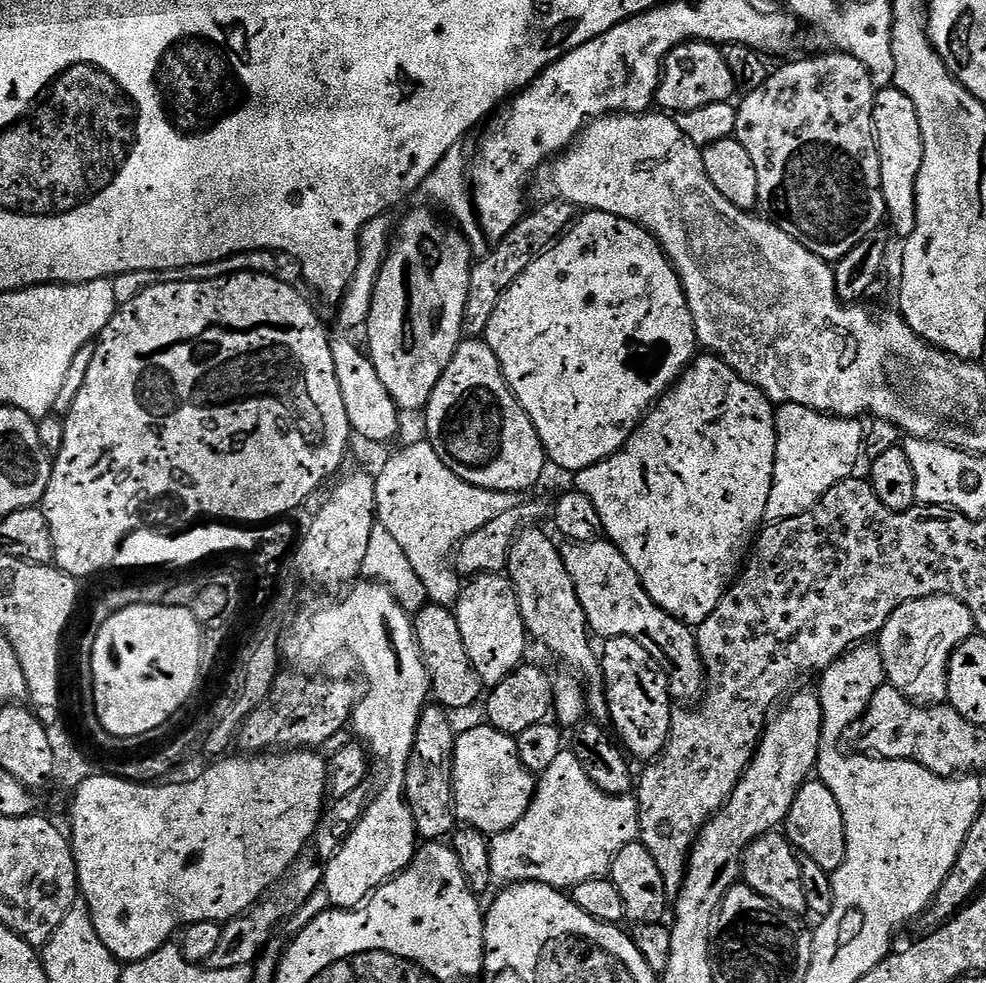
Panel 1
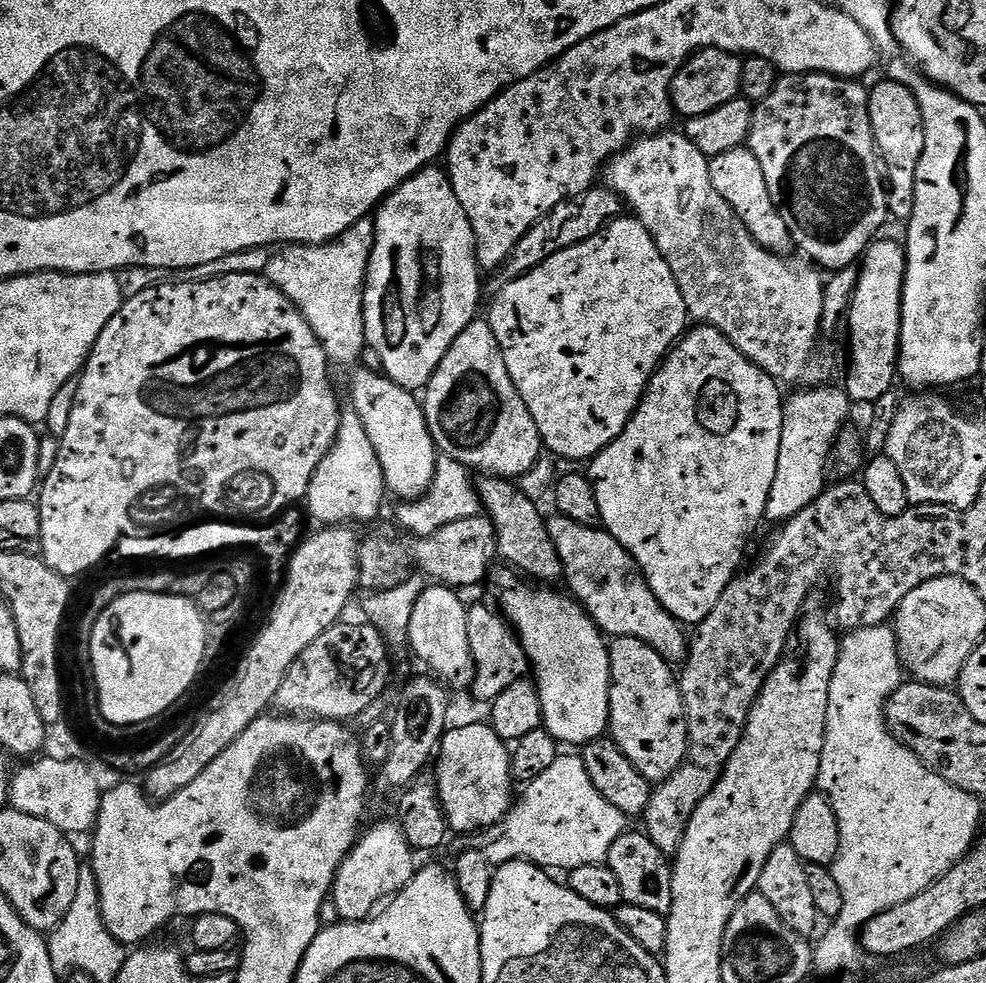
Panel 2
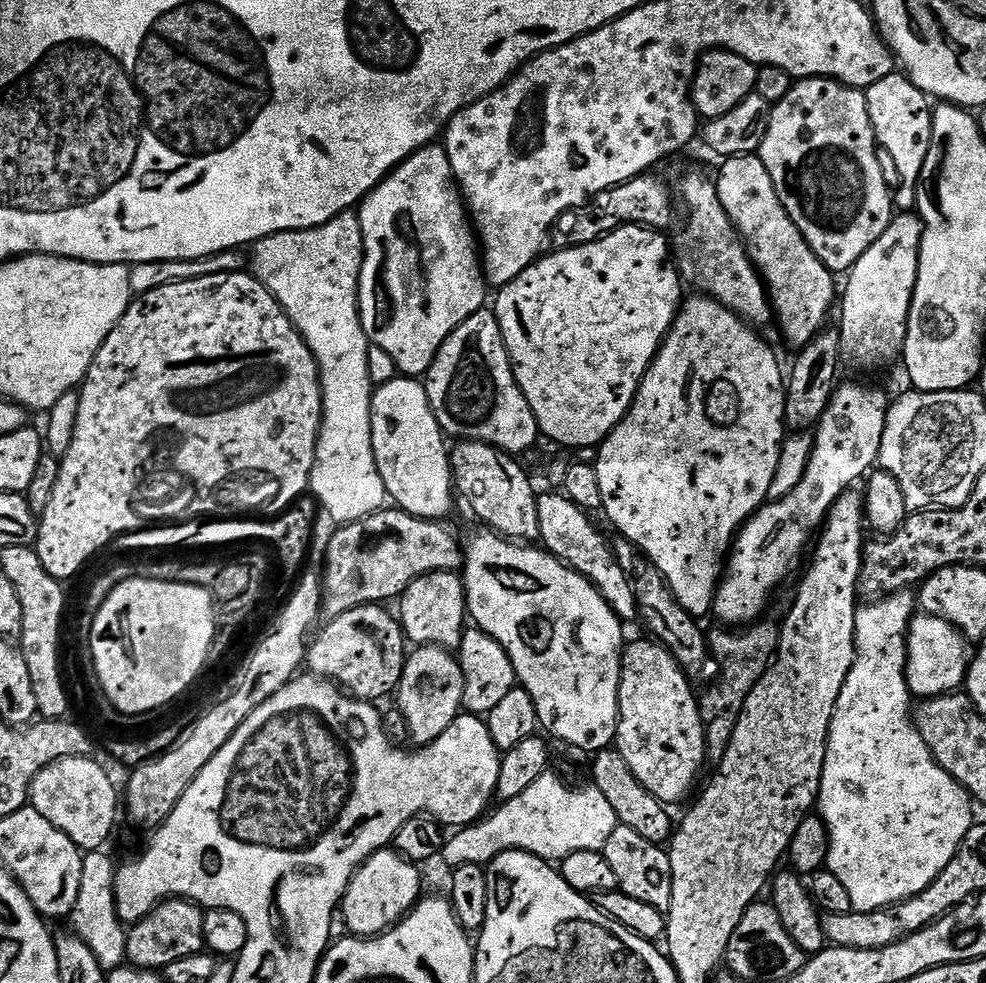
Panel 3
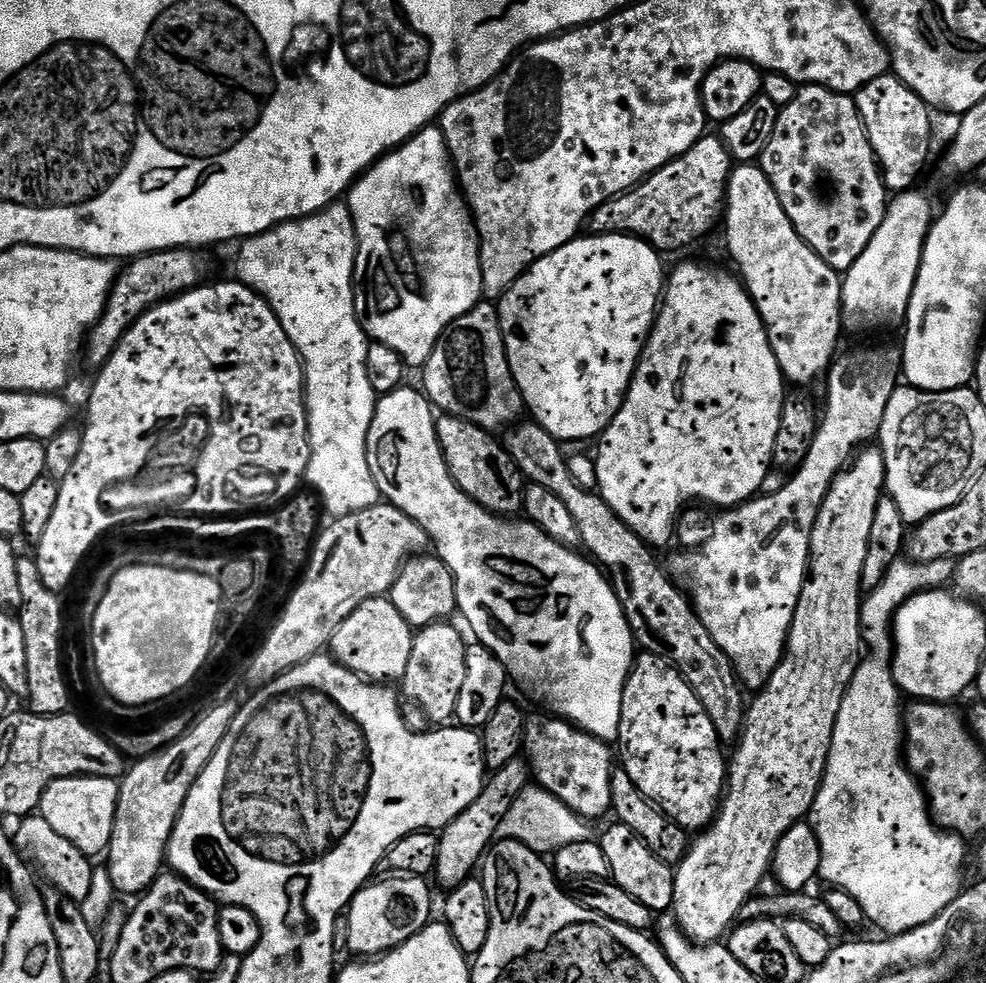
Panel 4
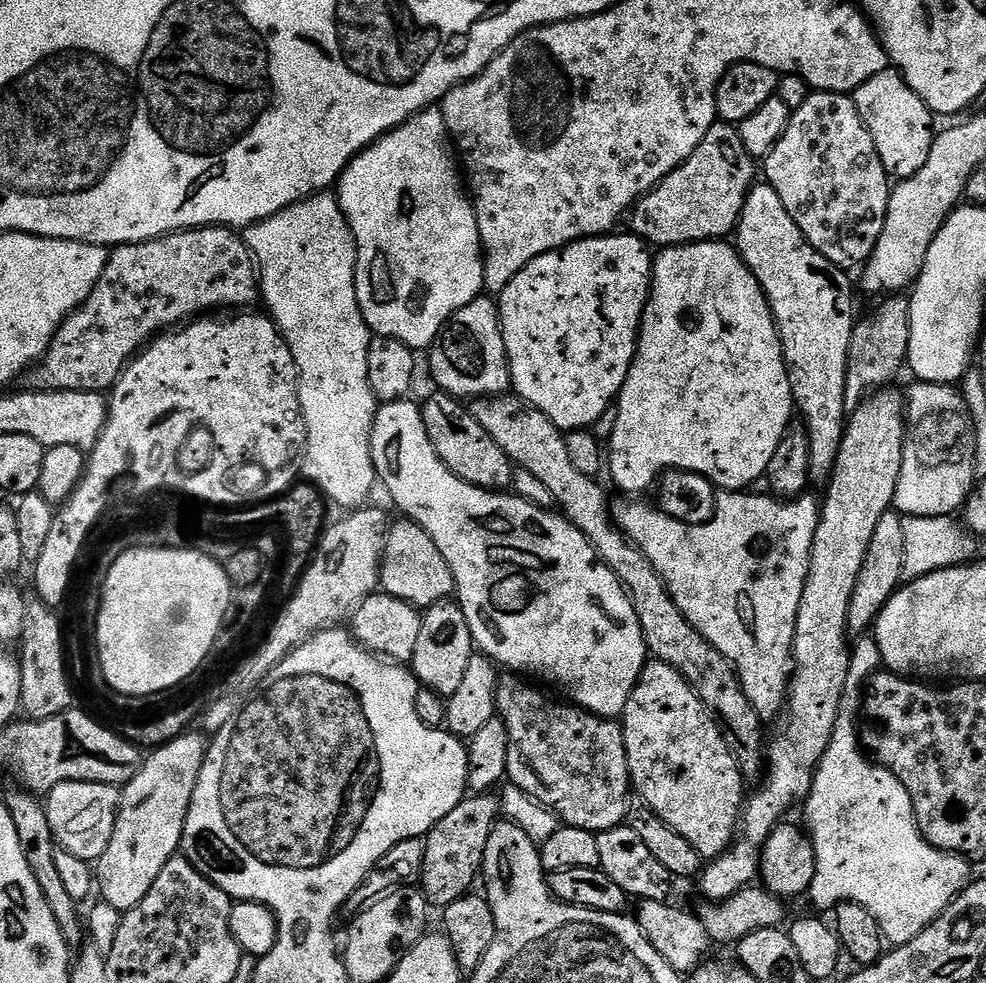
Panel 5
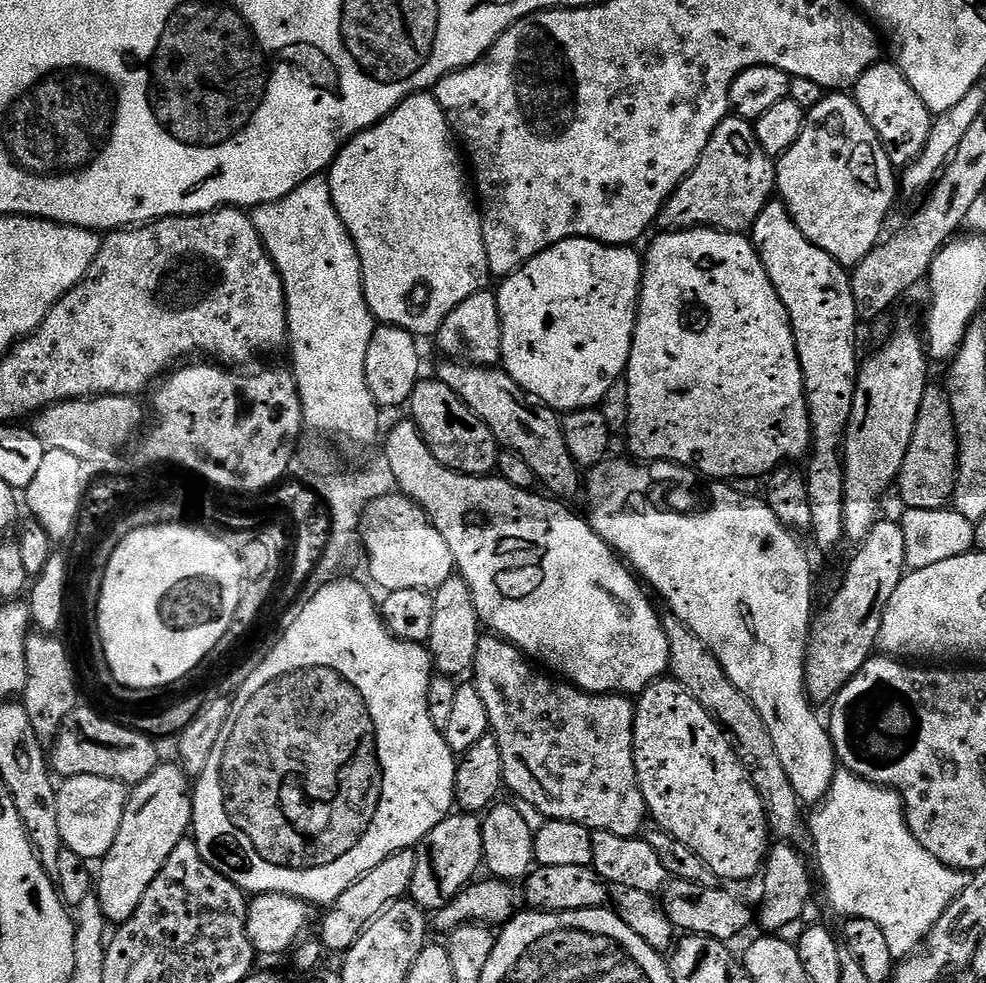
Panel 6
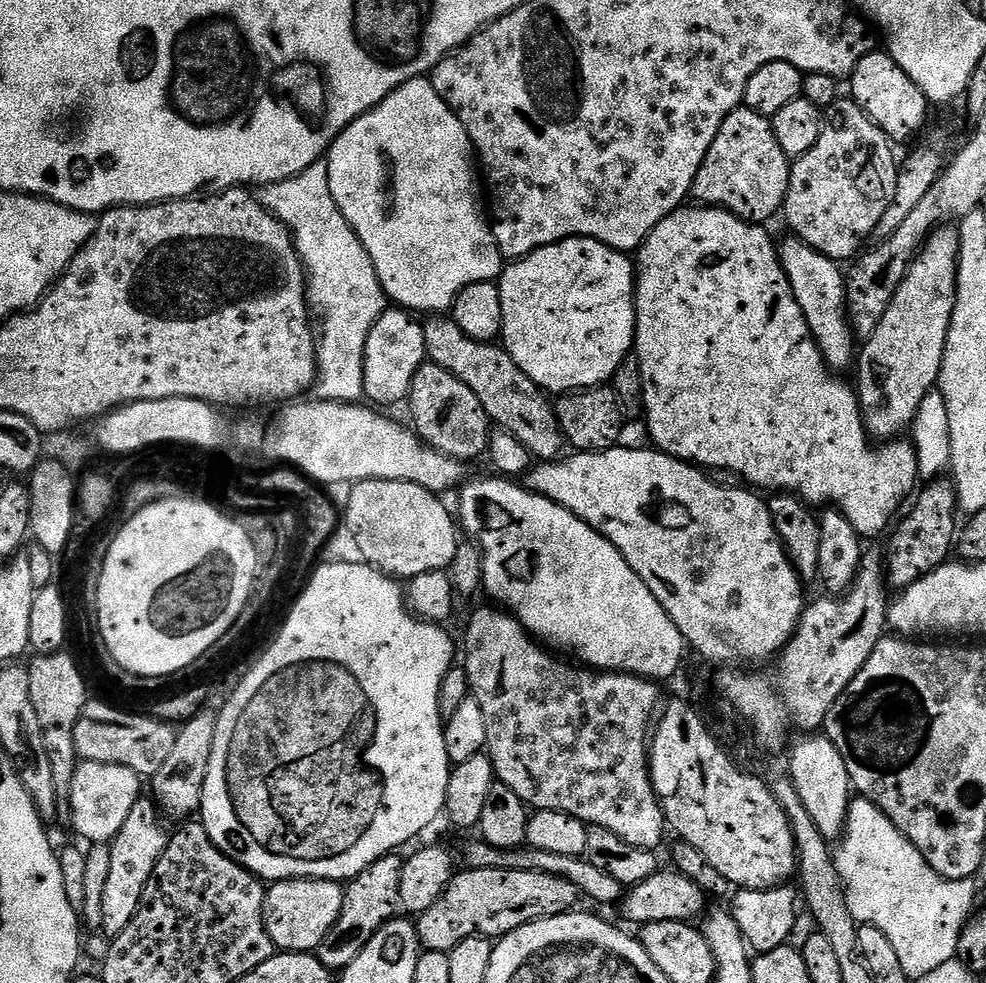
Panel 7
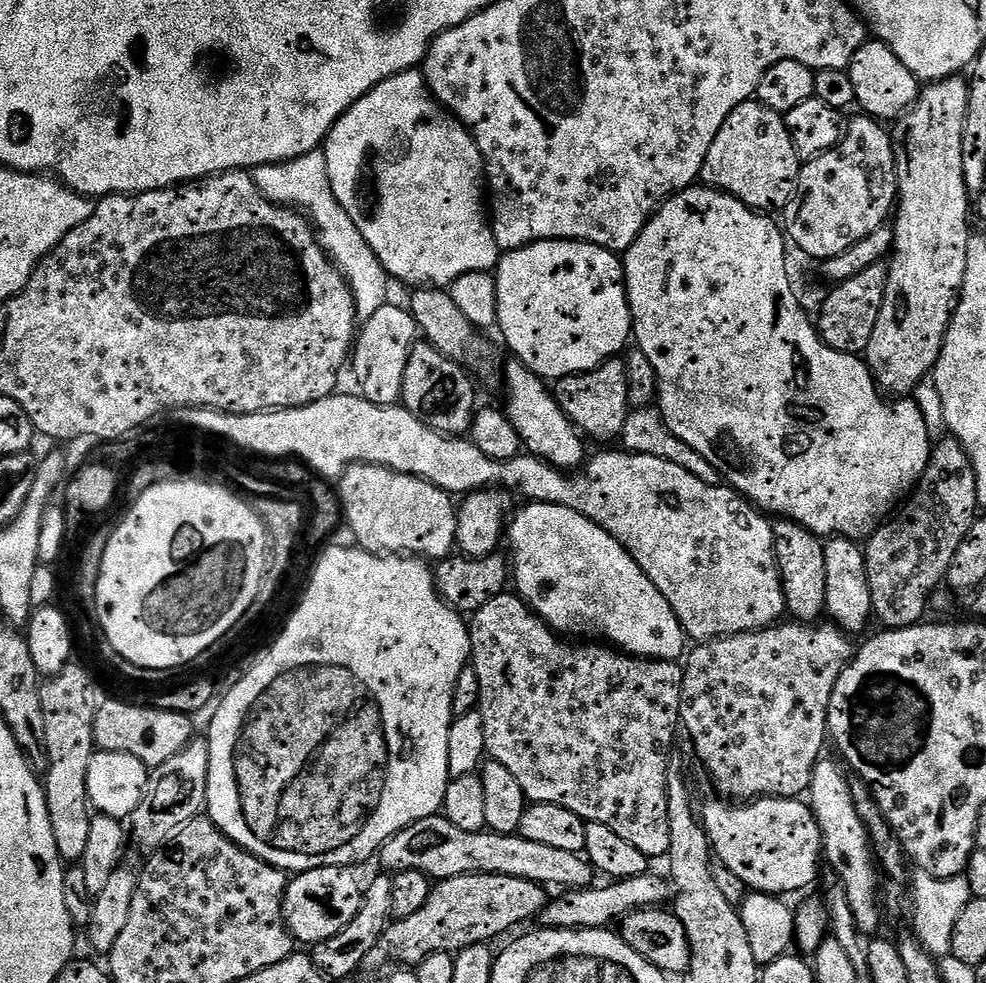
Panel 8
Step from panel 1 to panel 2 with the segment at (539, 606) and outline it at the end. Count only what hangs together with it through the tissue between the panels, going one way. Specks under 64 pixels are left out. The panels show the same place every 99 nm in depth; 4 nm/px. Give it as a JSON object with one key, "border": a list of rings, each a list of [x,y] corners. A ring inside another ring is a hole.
{"border":[[[484,476],[481,481],[476,484],[476,493],[480,495],[481,509],[496,527],[496,550],[499,559],[509,569],[515,570],[529,581],[559,581],[563,577],[564,567],[558,558],[558,550],[554,550],[554,542],[550,542],[545,513],[536,509],[539,508],[537,501],[526,498],[524,491],[511,480]]]}

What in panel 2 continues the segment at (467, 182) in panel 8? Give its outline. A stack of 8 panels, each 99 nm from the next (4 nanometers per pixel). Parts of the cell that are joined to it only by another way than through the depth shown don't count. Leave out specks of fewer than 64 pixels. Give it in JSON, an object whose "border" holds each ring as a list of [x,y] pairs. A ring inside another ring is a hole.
{"border":[[[440,166],[424,168],[406,182],[402,182],[402,186],[395,188],[384,199],[384,203],[375,209],[376,241],[368,263],[368,278],[364,281],[364,339],[367,347],[373,348],[378,358],[382,358],[383,375],[413,394],[428,387],[430,378],[434,378],[434,370],[438,370],[442,358],[446,358],[446,350],[454,346],[454,338],[458,338],[458,334],[462,334],[462,330],[466,330],[466,326],[470,326],[470,322],[477,319],[476,307],[480,304],[480,288],[482,292],[482,269],[476,260],[476,239],[470,226],[470,218],[466,218],[466,210],[462,210],[462,202],[458,202],[458,194],[454,194],[447,171],[443,167],[436,167]]]}

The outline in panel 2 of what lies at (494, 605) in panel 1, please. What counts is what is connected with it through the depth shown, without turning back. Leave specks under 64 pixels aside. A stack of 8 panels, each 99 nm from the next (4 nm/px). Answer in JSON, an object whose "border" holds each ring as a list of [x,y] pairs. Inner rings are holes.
{"border":[[[472,604],[468,610],[466,630],[470,633],[470,654],[474,654],[474,682],[470,696],[476,700],[491,702],[502,694],[513,682],[525,679],[529,675],[528,656],[520,644],[520,638],[512,630],[511,624],[495,607],[487,608],[484,604]]]}

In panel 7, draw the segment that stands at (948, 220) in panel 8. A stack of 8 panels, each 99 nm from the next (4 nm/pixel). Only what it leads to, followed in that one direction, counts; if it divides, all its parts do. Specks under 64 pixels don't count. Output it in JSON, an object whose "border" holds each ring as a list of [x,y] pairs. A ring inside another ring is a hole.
{"border":[[[956,226],[933,228],[924,245],[920,247],[920,251],[912,259],[908,273],[902,278],[886,314],[882,314],[882,322],[878,322],[874,334],[863,341],[864,349],[861,352],[859,349],[860,413],[864,419],[864,429],[868,431],[869,437],[877,441],[888,442],[907,433],[911,429],[912,419],[918,414],[918,406],[922,406],[922,398],[926,398],[926,394],[937,387],[939,371],[942,370],[943,351],[946,350],[947,331],[950,330],[951,315],[955,310],[958,266],[958,228]]]}

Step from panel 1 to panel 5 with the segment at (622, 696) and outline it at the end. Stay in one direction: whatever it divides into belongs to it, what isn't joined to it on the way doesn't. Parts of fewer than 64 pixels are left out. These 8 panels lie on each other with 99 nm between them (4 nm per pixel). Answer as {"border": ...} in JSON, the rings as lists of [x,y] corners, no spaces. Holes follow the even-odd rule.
{"border":[[[653,659],[645,664],[622,713],[622,727],[626,742],[626,758],[632,775],[635,795],[651,806],[654,814],[666,822],[705,861],[711,862],[732,847],[742,823],[742,809],[746,803],[746,781],[734,754],[726,746],[716,717],[705,708],[688,684],[674,670],[674,666]]]}

